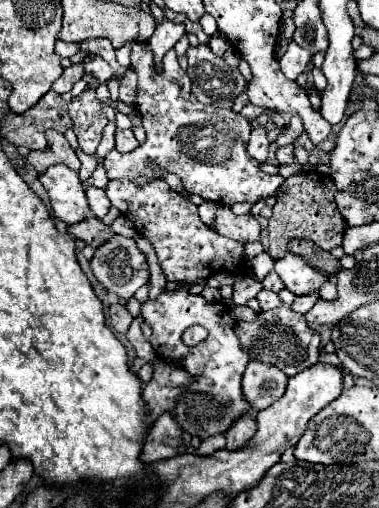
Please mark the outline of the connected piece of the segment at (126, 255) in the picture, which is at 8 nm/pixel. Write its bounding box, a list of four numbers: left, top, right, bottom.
[91,236,149,300]

